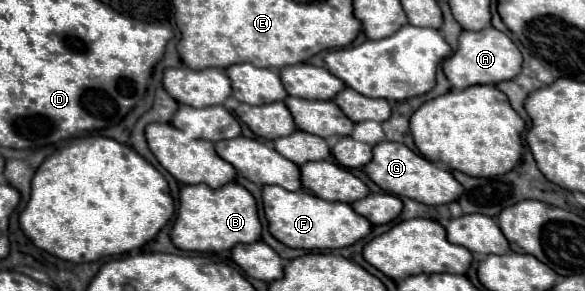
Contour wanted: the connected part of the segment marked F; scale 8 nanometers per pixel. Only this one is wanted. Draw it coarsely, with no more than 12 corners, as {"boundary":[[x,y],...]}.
{"boundary":[[263,187],[269,233],[341,249],[371,231],[347,203]]}

